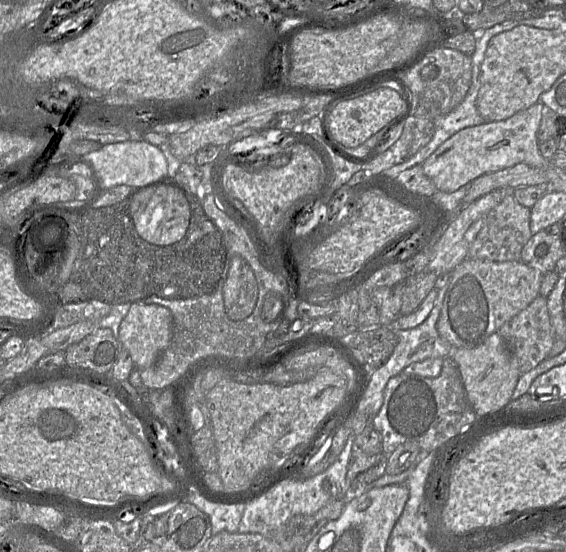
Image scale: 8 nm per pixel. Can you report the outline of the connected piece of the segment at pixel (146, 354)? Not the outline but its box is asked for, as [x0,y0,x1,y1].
[118,303,173,370]

